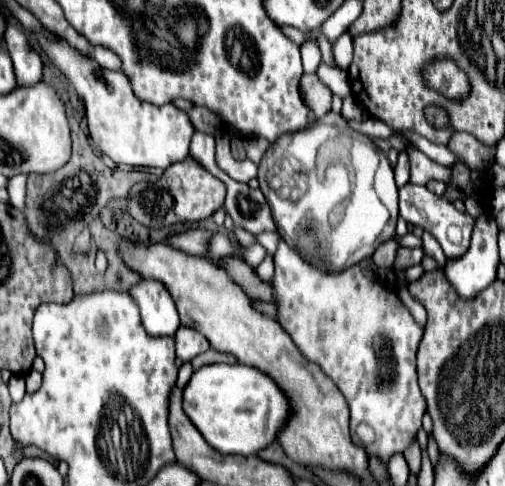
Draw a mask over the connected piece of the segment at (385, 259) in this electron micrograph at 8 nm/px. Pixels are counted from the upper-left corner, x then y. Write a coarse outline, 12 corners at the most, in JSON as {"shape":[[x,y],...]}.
{"shape":[[388,239],[374,251],[378,267],[392,267],[398,243]]}

